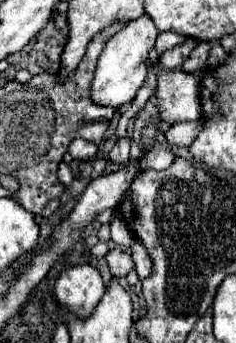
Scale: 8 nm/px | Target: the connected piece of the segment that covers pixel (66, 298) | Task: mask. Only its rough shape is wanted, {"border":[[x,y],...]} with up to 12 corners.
{"border":[[88,263],[60,273],[54,293],[76,315],[90,315],[106,287]]}

